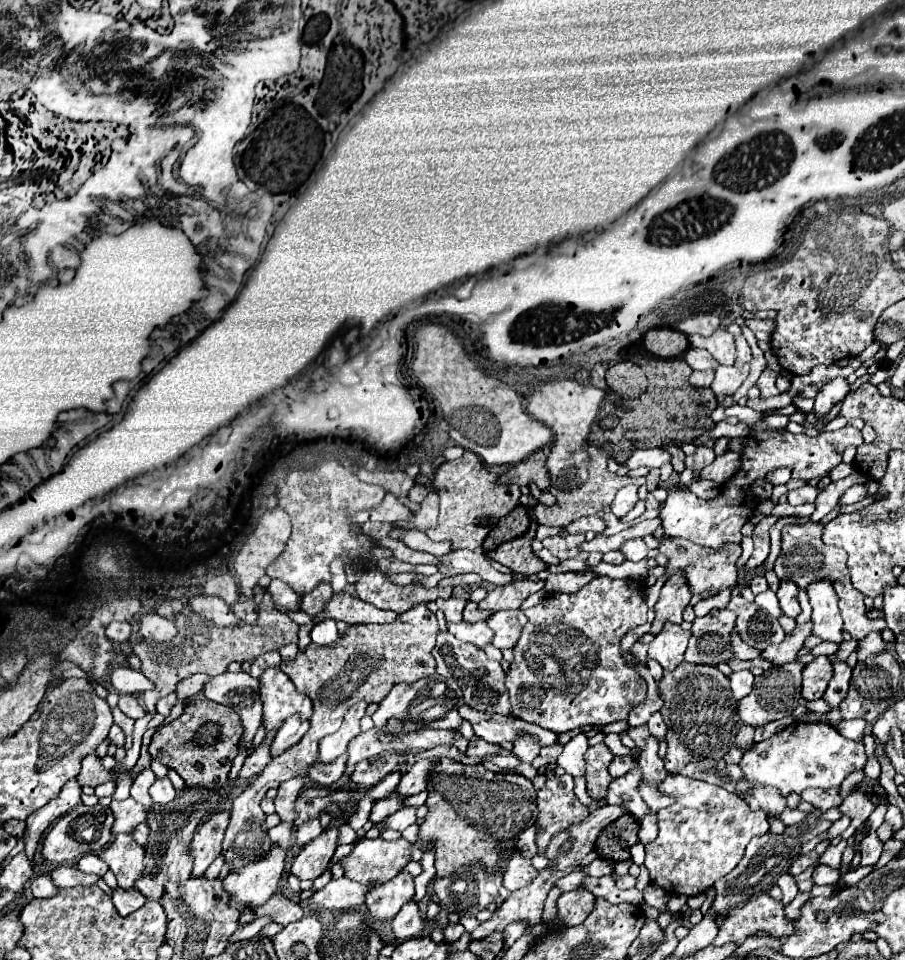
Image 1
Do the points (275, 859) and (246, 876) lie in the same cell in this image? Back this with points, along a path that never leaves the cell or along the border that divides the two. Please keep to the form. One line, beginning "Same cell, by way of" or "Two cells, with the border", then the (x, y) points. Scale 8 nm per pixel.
Same cell, by way of (261, 869)

